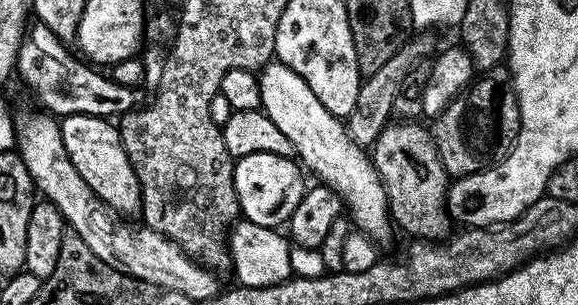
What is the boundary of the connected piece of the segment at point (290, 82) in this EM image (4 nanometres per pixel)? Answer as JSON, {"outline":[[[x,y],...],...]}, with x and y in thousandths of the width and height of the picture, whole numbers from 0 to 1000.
{"outline":[[[465,203],[448,233],[446,252],[453,357],[474,407],[481,407],[481,420],[488,420],[502,472],[512,479],[517,528],[528,548],[533,541],[559,607],[588,639],[607,725],[638,780],[659,787],[668,777],[671,734],[675,741],[671,636],[638,495],[602,443],[600,410],[566,361],[557,328],[536,302],[529,262],[522,262],[522,249],[510,243],[493,203]]]}

